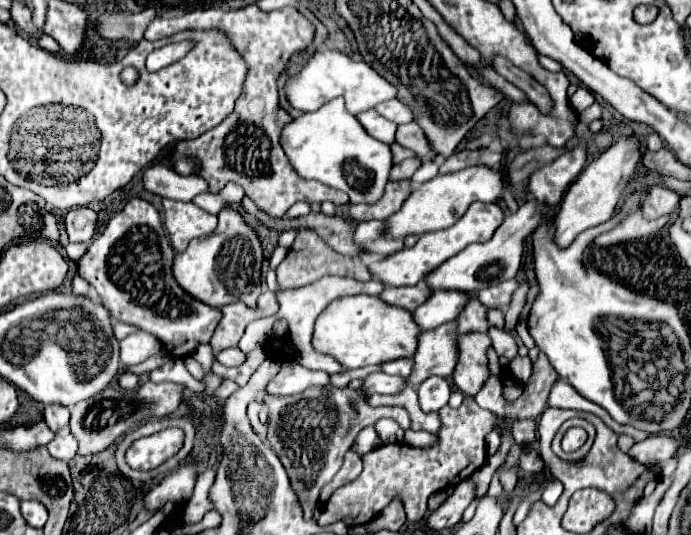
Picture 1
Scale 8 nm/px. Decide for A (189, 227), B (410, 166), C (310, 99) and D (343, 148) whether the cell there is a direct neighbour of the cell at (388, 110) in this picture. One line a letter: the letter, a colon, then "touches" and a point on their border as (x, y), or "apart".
A: apart
B: apart
C: touches (384, 101)
D: apart

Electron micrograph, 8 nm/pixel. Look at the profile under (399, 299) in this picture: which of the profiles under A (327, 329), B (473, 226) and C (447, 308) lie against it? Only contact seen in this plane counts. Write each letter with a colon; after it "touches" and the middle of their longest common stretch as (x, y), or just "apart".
A: touches (393, 304)
B: touches (404, 285)
C: touches (423, 302)

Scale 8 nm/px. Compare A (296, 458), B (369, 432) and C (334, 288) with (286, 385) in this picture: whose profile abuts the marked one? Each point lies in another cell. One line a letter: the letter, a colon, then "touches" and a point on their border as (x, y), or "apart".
A: touches (300, 391)
B: apart
C: touches (311, 369)

